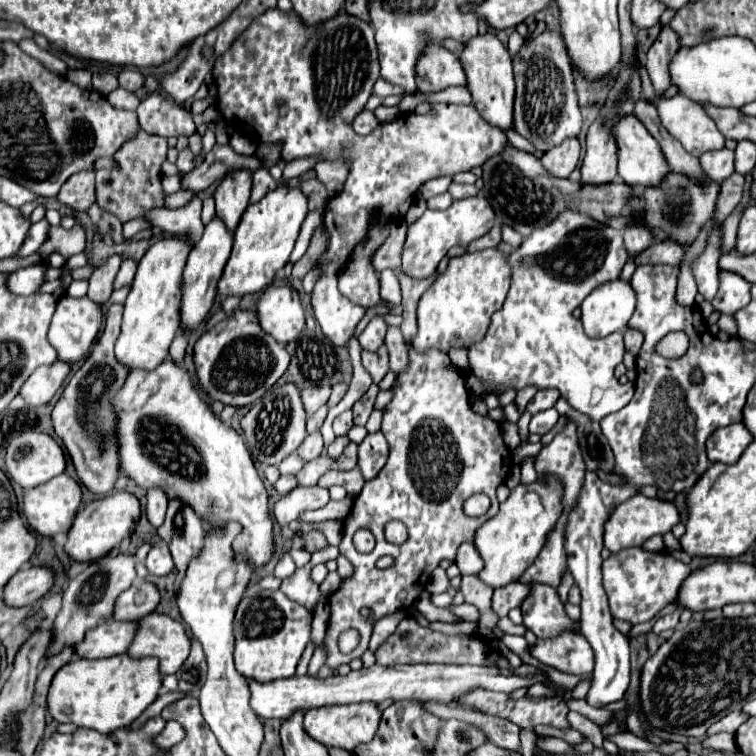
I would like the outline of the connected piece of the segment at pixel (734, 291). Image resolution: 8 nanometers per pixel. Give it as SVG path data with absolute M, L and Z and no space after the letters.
M720 270L720 290L712 300L712 306L722 314L734 314L750 302L752 284L740 274L730 270Z

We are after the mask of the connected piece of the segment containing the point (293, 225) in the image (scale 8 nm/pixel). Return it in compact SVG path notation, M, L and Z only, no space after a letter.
M278 186L260 202L250 204L240 220L240 226L234 232L234 248L218 282L218 294L244 296L264 290L264 286L268 286L274 280L276 272L288 262L306 214L308 198L298 188Z

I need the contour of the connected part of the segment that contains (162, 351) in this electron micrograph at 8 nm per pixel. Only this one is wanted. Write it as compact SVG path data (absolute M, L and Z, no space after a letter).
M168 236L148 248L138 264L130 294L124 302L122 332L116 340L116 360L130 370L154 370L168 358L170 344L180 328L180 278L192 250L188 240Z

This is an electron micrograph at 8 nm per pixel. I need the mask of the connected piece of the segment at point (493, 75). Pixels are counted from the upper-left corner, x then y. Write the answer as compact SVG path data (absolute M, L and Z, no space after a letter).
M478 34L468 40L468 46L460 54L460 64L466 72L466 88L472 94L474 108L478 114L500 130L512 130L514 118L514 74L512 74L512 58L506 46L494 34Z

